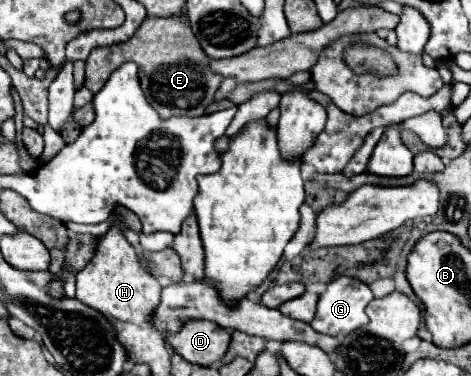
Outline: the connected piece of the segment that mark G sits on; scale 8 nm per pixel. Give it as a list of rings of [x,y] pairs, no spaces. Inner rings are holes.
[[[336,277],[334,281],[328,283],[328,289],[318,297],[318,309],[316,309],[316,317],[310,321],[310,325],[314,327],[314,331],[324,333],[324,335],[332,335],[332,337],[344,337],[348,333],[352,333],[356,327],[368,323],[368,315],[364,313],[366,305],[372,301],[372,291],[366,283],[362,283],[360,279],[352,279],[352,277]]]

